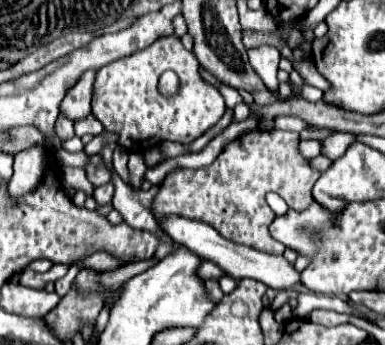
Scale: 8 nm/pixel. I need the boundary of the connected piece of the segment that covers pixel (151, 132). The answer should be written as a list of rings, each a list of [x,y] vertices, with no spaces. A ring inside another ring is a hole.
[[[173,36],[161,38],[161,42],[153,42],[149,50],[119,58],[97,70],[91,112],[107,132],[119,136],[119,146],[127,152],[141,154],[163,140],[187,144],[203,136],[223,116],[225,102],[213,86],[201,80],[197,58],[183,48],[177,36]],[[165,70],[173,70],[181,80],[175,96],[163,96],[157,88],[159,76]]]

